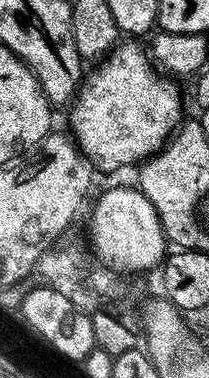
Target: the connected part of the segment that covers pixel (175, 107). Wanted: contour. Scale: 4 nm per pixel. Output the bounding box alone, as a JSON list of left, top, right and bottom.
[70,42,183,171]

